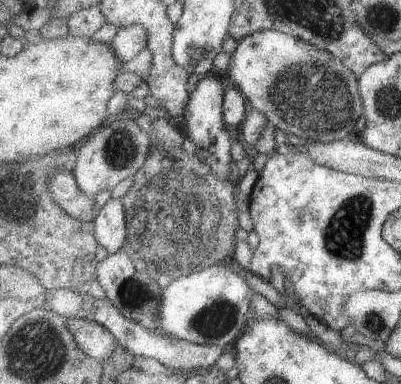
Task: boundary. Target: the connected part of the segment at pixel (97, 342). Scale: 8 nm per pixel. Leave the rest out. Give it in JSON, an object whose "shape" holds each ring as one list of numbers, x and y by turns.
{"shape":[[68,319,67,323,78,346,89,357,96,358,100,362,114,357,118,342,111,330,86,319]]}

